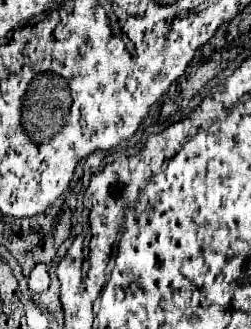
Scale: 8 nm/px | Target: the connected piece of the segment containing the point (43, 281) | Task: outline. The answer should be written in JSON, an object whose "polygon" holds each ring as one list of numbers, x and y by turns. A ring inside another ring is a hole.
{"polygon":[[36,264,28,276,28,288,30,292,44,292,50,286,50,276,48,268,44,264]]}

